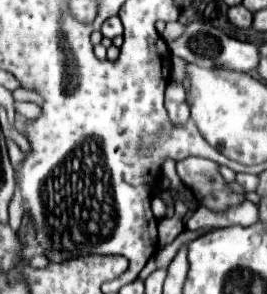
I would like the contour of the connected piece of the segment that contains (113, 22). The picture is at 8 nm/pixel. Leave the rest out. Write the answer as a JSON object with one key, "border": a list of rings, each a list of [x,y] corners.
{"border":[[[119,17],[107,19],[107,21],[103,23],[103,27],[101,27],[101,33],[103,33],[103,37],[109,37],[109,39],[113,39],[113,37],[117,37],[117,35],[123,35],[123,25],[121,25]]]}

